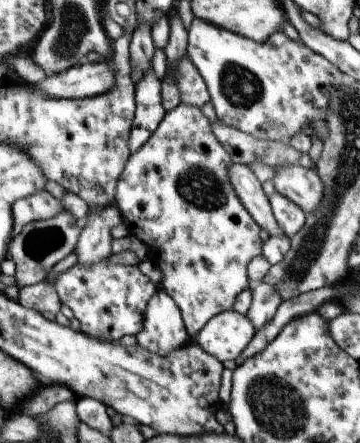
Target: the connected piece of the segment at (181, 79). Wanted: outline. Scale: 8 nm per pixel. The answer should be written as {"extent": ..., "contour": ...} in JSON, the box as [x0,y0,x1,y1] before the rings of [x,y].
{"extent":[168,56,210,108],"contour":[[[182,56],[178,66],[174,70],[168,70],[168,74],[170,76],[174,74],[172,80],[178,86],[180,100],[184,104],[202,108],[206,102],[210,101],[210,95],[206,84],[204,84],[204,79],[188,56]]]}

